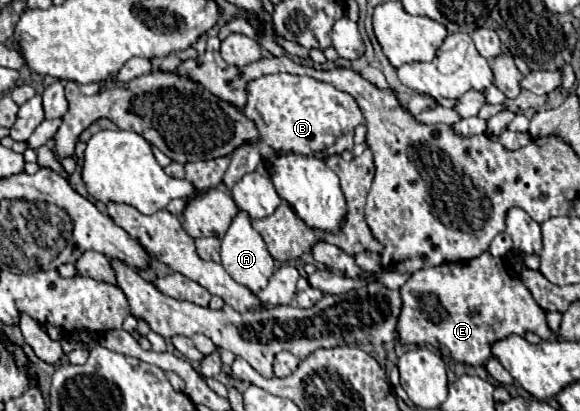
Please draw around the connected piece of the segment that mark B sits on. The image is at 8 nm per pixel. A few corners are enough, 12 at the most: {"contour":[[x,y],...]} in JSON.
{"contour":[[310,76],[246,84],[244,116],[276,152],[312,156],[364,116]]}

